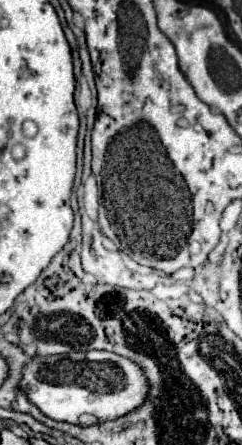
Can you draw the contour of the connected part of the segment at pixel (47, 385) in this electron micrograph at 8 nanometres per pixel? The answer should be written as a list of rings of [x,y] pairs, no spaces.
[[[110,351],[34,357],[22,369],[20,381],[20,389],[26,393],[28,401],[46,417],[74,425],[102,423],[126,411],[134,411],[134,407],[140,407],[142,399],[146,399],[146,387],[146,377],[138,371],[138,365]]]

